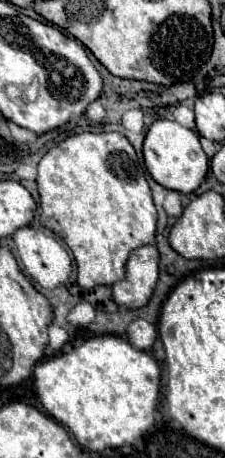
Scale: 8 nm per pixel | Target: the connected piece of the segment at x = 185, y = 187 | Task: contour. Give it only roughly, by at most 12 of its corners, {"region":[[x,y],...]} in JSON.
{"region":[[157,119],[143,143],[159,185],[195,191],[209,157],[199,135]]}

